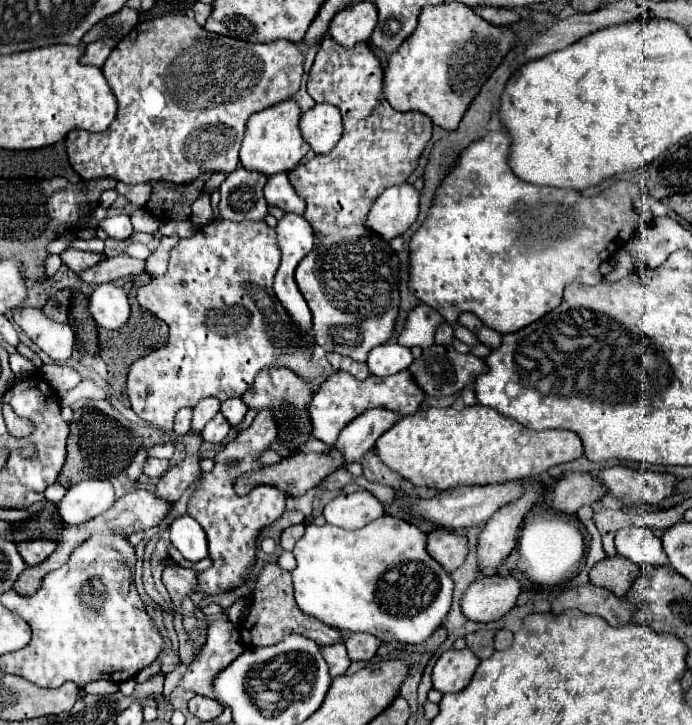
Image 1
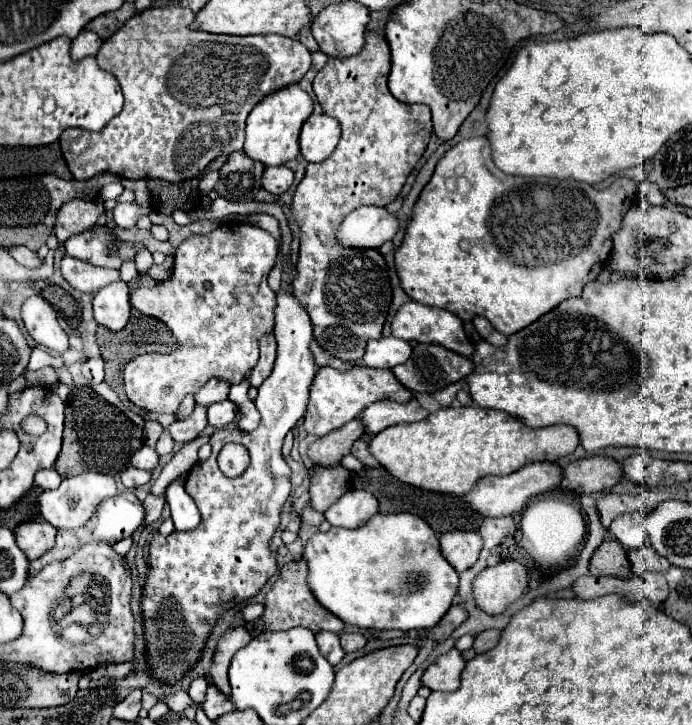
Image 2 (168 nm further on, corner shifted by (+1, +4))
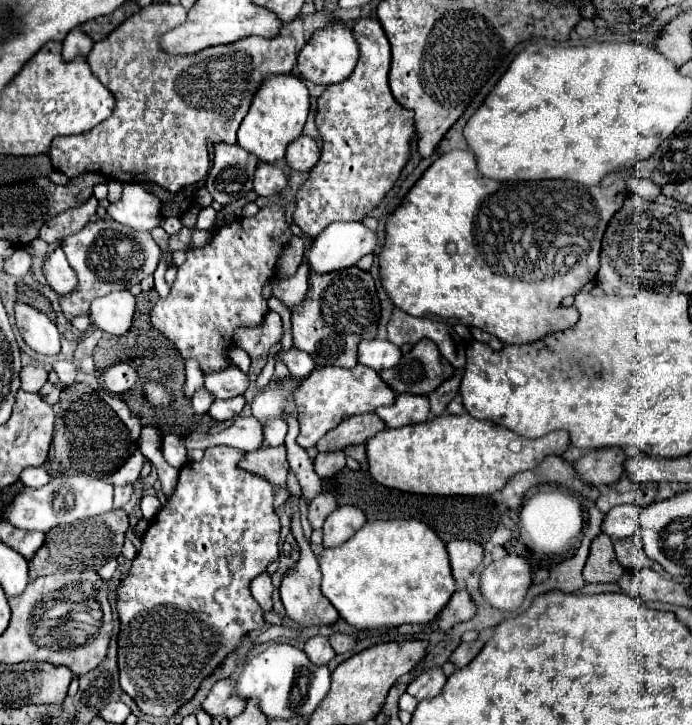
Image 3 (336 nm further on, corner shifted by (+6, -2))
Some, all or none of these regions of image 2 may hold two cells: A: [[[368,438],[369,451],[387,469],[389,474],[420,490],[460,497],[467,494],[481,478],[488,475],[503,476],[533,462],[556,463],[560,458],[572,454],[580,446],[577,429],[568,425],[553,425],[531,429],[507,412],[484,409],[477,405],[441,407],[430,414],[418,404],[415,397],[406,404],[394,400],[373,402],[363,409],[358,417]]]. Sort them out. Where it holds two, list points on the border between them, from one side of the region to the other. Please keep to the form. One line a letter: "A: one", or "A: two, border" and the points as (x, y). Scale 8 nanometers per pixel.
A: two, border (429, 414), (417, 421), (388, 425), (368, 438)

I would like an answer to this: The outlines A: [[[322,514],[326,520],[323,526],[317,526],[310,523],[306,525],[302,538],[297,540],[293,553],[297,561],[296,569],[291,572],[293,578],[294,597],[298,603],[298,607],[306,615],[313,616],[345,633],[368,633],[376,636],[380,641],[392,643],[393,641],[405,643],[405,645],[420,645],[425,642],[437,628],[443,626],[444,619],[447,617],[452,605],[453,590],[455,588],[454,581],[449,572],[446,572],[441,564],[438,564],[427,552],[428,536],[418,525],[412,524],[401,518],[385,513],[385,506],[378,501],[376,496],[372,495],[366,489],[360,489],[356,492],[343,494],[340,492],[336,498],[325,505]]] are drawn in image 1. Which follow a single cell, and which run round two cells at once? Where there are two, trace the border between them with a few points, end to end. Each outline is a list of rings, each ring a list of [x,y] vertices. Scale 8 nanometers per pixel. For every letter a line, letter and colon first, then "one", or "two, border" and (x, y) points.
A: two, border (384, 514), (366, 525), (353, 530), (326, 523)

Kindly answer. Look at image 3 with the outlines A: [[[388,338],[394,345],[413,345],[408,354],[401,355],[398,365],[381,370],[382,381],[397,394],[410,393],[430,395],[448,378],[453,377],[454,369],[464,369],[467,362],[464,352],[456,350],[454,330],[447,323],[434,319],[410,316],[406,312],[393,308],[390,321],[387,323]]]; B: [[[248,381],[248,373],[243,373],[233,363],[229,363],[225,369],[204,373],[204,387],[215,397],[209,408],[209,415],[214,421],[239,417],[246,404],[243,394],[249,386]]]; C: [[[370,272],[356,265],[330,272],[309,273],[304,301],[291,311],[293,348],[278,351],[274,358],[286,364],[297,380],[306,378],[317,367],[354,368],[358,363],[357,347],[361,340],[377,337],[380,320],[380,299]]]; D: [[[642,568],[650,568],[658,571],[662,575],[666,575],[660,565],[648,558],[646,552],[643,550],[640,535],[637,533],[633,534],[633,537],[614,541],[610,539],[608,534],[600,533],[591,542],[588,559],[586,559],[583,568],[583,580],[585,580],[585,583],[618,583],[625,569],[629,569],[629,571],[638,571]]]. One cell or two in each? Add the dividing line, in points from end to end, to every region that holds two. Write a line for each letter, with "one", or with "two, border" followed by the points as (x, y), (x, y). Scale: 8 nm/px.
A: two, border (413, 345), (422, 338), (429, 339), (436, 346), (439, 353), (454, 368)
B: two, border (242, 395), (228, 397), (215, 399)
C: two, border (293, 348), (296, 347), (305, 352), (316, 367)
D: two, border (613, 541), (612, 546), (615, 558), (625, 568)

